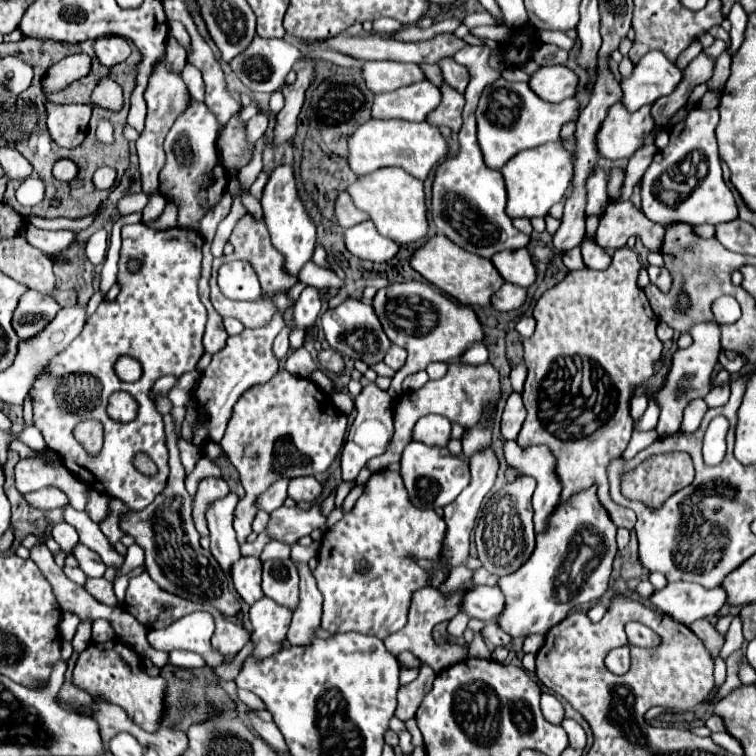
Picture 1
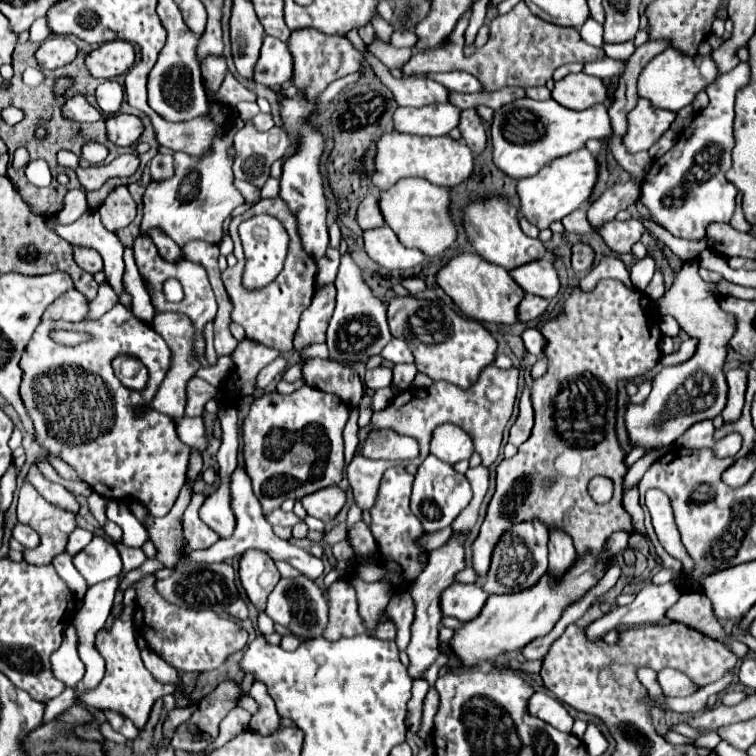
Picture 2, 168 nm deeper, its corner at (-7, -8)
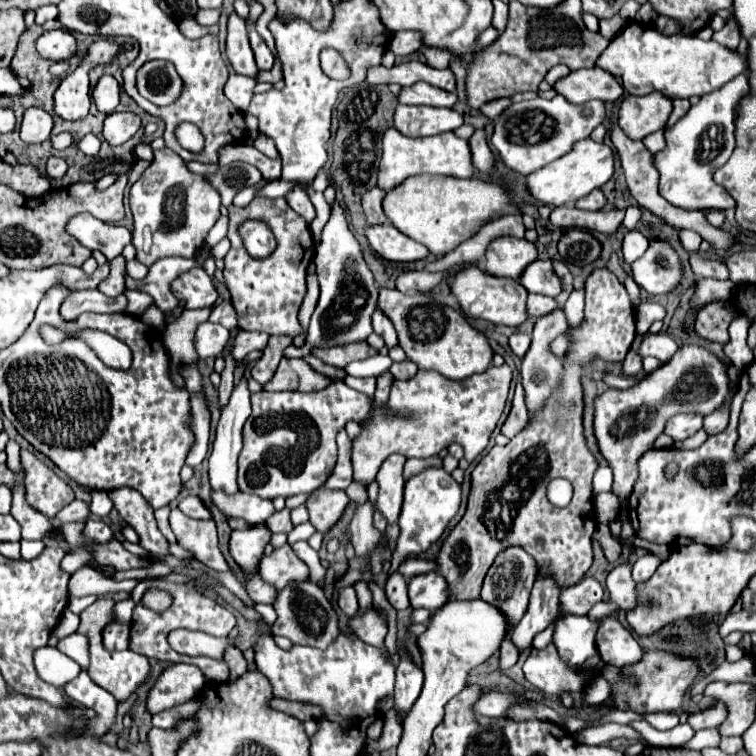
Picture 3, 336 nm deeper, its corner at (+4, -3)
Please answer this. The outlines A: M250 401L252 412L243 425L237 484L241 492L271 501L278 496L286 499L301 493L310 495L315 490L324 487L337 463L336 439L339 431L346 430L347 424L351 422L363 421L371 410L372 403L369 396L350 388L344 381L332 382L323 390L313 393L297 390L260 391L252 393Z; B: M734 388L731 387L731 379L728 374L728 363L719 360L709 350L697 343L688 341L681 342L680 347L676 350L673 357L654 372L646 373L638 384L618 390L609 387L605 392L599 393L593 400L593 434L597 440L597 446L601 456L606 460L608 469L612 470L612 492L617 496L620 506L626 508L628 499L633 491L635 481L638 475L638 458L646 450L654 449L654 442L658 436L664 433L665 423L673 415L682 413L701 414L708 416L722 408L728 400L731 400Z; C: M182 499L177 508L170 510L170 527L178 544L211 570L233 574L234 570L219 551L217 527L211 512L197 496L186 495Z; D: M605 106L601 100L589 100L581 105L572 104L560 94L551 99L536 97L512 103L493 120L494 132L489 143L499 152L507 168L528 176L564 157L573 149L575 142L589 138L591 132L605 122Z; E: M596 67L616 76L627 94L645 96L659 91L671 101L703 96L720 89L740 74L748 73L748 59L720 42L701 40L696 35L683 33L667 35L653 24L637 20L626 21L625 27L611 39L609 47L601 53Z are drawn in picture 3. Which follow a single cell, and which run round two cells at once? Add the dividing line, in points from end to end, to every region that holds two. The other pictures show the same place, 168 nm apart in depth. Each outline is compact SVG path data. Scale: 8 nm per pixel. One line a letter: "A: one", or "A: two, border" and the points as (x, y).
A: one
B: one
C: two, border (177, 509), (192, 517), (211, 519)
D: one
E: one

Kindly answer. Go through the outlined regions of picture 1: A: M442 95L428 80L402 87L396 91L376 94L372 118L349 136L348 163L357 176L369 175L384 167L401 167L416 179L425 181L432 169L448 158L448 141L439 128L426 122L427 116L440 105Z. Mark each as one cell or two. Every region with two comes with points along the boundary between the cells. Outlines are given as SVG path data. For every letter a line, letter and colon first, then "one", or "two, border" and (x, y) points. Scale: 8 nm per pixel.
A: two, border (372, 118), (397, 118), (425, 122)

